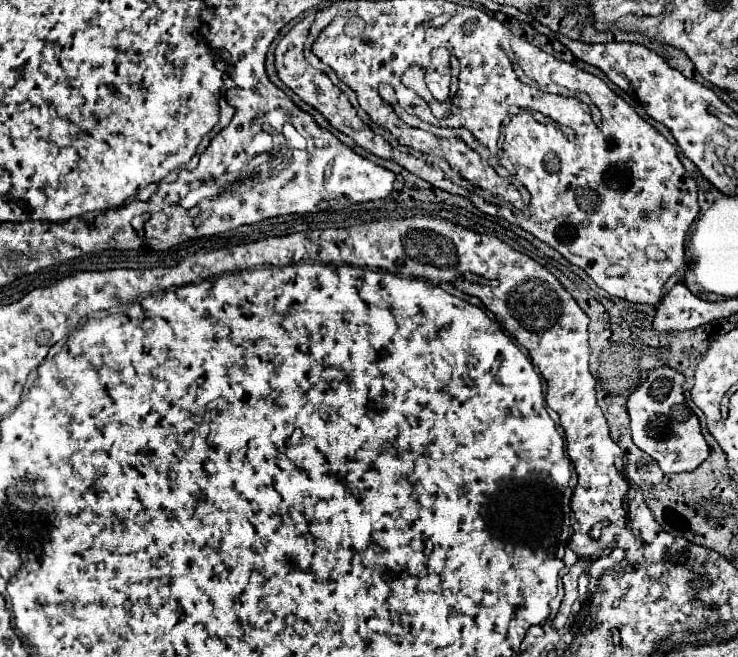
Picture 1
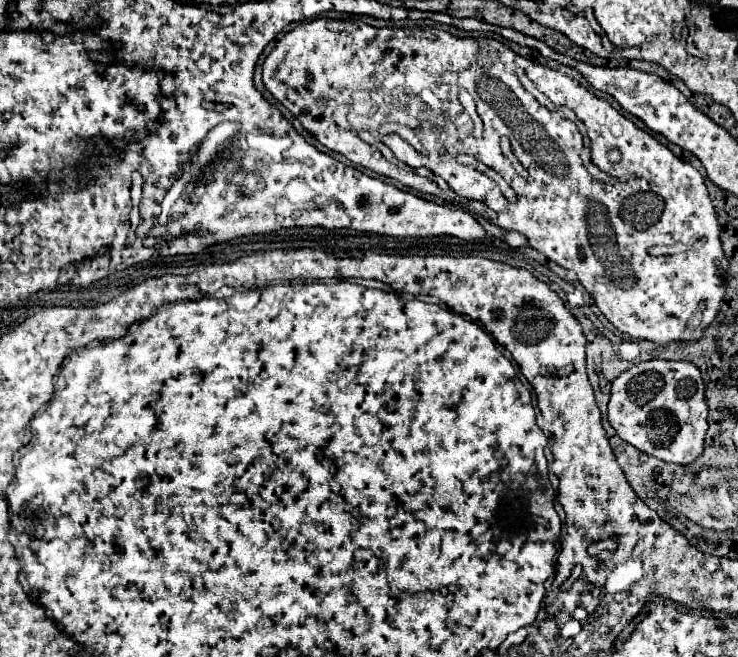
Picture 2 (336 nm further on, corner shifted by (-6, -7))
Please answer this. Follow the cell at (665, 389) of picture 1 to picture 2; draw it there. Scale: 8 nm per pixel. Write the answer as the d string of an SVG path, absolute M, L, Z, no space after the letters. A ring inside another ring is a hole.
M647 360L623 372L611 386L609 422L631 446L673 464L691 464L703 452L707 404L701 372L691 362Z

